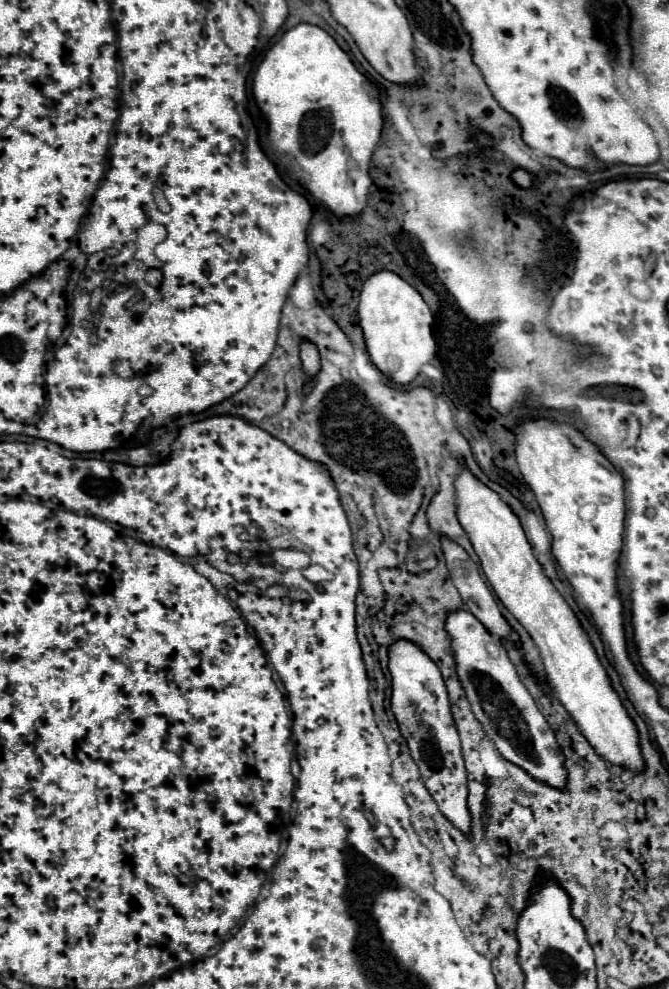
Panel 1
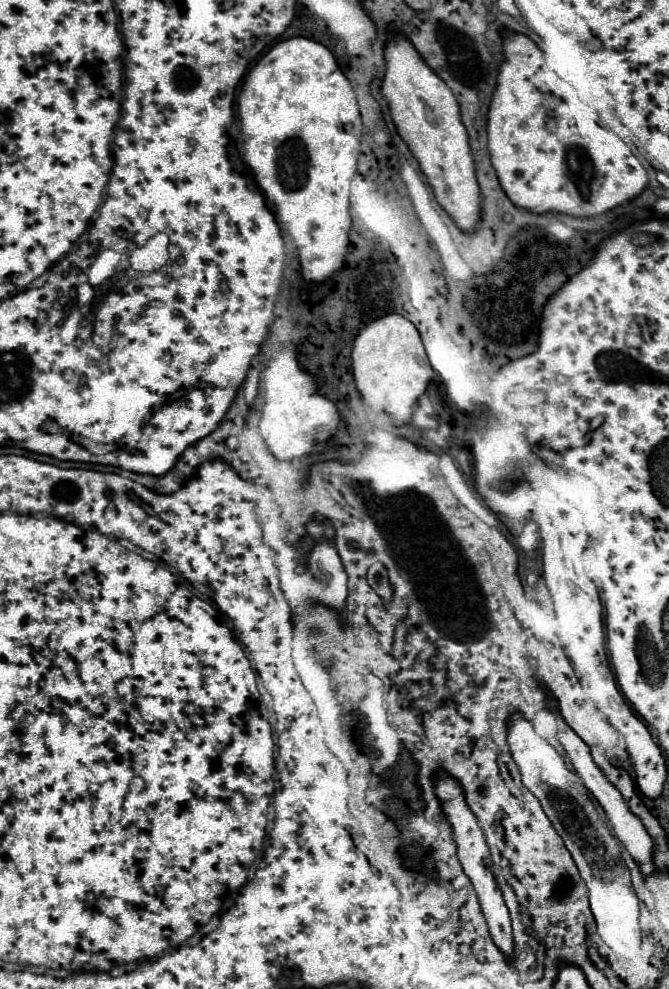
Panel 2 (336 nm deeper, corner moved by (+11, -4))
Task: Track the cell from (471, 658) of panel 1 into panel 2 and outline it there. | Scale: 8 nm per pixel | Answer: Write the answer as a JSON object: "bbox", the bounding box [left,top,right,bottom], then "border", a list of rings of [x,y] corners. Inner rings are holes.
{"bbox":[508,713,642,953],"border":[[[520,713],[508,719],[508,743],[512,757],[520,767],[522,783],[542,803],[544,813],[562,837],[580,871],[580,877],[588,887],[590,909],[596,919],[600,939],[616,953],[620,949],[626,951],[630,947],[638,947],[642,941],[638,925],[640,911],[638,897],[630,881],[630,871],[622,861],[622,851],[608,823],[596,813],[594,803],[590,801],[586,789],[580,785],[580,777],[566,767],[562,755],[552,745],[548,745],[548,741],[536,735],[532,723],[526,721]]]}

